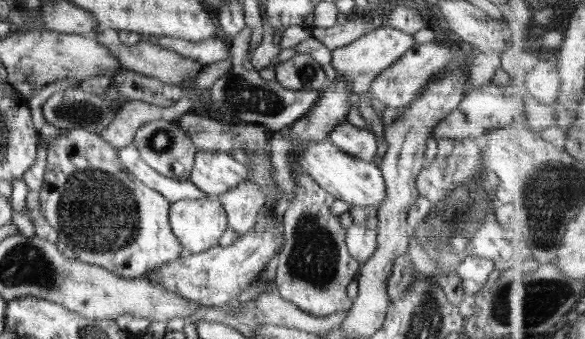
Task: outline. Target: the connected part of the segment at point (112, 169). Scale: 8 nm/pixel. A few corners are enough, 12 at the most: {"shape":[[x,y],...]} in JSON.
{"shape":[[99,135],[46,149],[40,213],[131,279],[185,254],[170,202]]}

